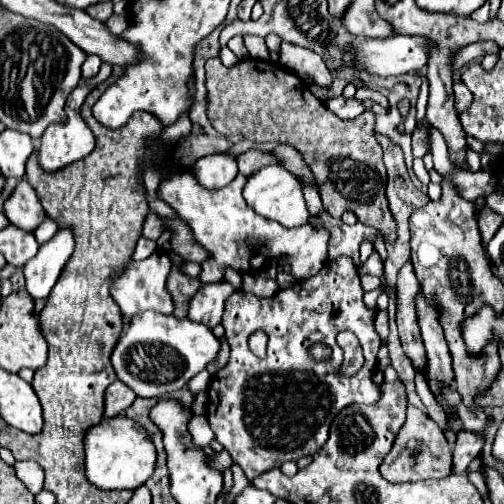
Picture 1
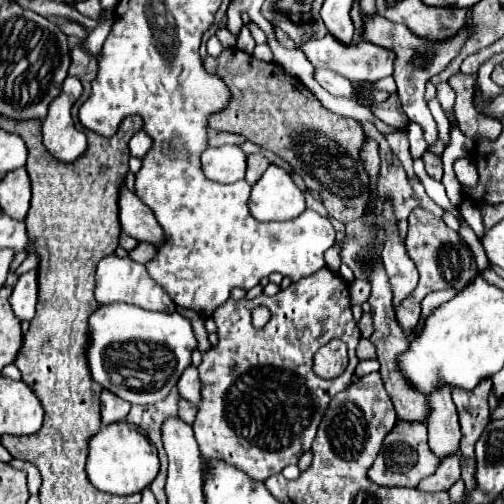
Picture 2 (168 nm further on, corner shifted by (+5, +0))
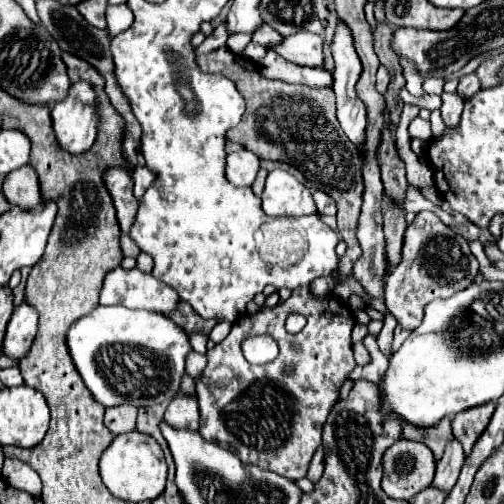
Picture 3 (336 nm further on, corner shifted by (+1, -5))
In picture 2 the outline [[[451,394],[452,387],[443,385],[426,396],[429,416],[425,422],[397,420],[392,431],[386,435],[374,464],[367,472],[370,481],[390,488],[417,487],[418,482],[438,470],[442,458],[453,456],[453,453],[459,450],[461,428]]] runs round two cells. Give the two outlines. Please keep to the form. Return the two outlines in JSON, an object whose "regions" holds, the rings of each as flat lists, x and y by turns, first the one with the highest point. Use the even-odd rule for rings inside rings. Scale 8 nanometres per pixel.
{"regions":[[[443,385,426,396,429,416,425,419,428,444,439,460,453,456,459,450,461,428,456,405,452,399,452,387]],[[397,420,386,435,380,452,367,472,370,481,384,487,417,487,418,482,432,475,440,466,440,460,430,450,425,422]]]}

